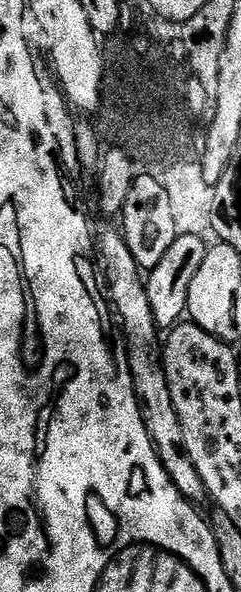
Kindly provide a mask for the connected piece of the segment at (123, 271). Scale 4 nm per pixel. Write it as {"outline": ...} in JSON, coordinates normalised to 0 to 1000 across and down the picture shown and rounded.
{"outline":[[[485,383],[423,385],[411,392],[402,387],[382,399],[382,419],[415,448],[415,466],[432,475],[436,492],[440,486],[456,492],[473,527],[506,546],[510,564],[523,566],[515,608],[539,623],[564,679],[581,686],[581,699],[598,706],[614,740],[726,829],[788,848],[851,846],[855,823],[813,787],[797,787],[772,765],[763,733],[747,726],[739,701],[714,686],[714,666],[697,659],[689,627],[672,623],[660,603],[647,600],[647,581],[639,588],[639,573],[664,568],[664,556],[639,541],[631,520],[614,517],[593,454],[573,451],[564,436],[548,436],[548,422],[531,422],[531,409]]]}

